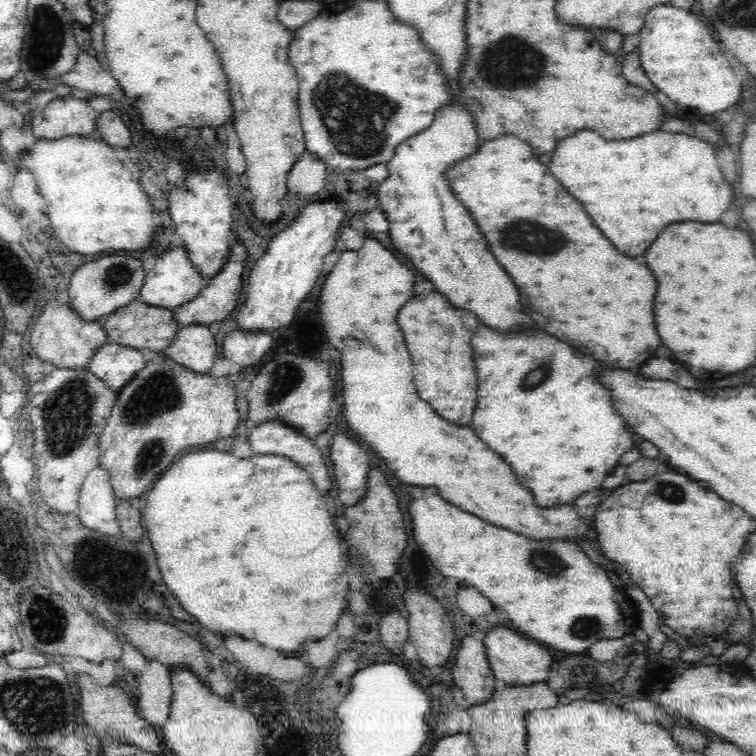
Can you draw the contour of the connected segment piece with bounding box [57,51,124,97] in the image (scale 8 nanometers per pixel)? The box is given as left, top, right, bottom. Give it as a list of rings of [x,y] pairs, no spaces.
[[[82,51],[78,54],[72,70],[57,79],[57,85],[59,84],[70,87],[74,93],[81,96],[87,94],[110,97],[115,91],[120,91],[120,95],[124,92],[106,64]]]

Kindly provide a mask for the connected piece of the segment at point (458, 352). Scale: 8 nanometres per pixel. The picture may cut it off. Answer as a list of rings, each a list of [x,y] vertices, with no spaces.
[[[424,292],[412,298],[400,310],[398,320],[412,356],[414,384],[418,388],[420,398],[426,400],[444,420],[462,427],[468,426],[472,422],[472,414],[478,400],[478,378],[470,348],[470,336],[478,326],[478,318],[470,310],[454,308],[438,292]]]

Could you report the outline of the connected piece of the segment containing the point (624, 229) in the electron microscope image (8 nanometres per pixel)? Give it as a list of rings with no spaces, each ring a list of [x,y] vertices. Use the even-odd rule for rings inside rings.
[[[582,130],[556,144],[548,168],[556,180],[560,180],[560,184],[564,184],[564,188],[584,204],[584,210],[592,216],[594,224],[604,232],[604,236],[608,236],[608,240],[612,240],[622,254],[632,258],[642,256],[668,224],[684,220],[704,224],[718,222],[722,212],[728,210],[733,196],[734,184],[728,182],[720,172],[714,146],[685,133],[658,131],[632,140],[610,142],[596,132]]]

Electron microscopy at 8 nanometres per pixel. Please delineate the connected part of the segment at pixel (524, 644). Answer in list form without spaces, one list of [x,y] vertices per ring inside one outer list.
[[[500,624],[489,629],[482,642],[497,684],[532,684],[548,679],[552,655],[541,644],[526,640],[525,635],[516,634]]]

